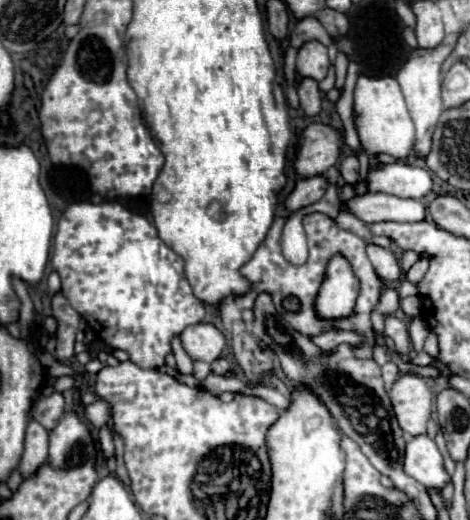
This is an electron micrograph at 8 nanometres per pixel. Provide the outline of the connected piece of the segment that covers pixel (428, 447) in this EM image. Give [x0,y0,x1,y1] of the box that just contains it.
[403,434,451,490]

